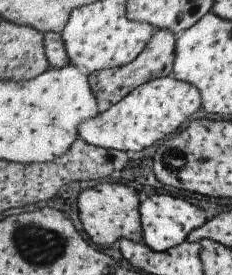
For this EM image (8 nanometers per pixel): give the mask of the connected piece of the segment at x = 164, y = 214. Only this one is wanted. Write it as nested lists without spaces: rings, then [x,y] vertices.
[[[154,194],[140,204],[140,222],[142,242],[154,252],[164,252],[186,242],[187,236],[206,224],[208,220],[206,212],[183,198],[169,196],[169,194]]]

